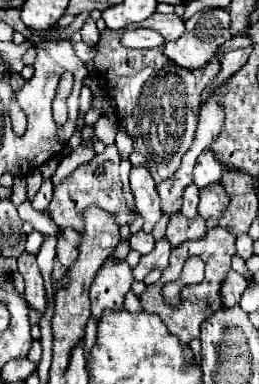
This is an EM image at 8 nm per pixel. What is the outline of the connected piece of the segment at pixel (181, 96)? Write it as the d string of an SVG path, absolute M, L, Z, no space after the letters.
M109 28L103 32L103 36L97 44L97 56L95 56L97 74L99 74L101 82L105 84L109 98L115 102L115 110L117 110L117 118L119 118L121 126L133 138L133 152L129 156L131 164L145 166L151 172L155 184L159 184L175 174L175 170L181 164L181 158L191 148L191 142L193 142L195 130L197 130L197 120L199 120L199 106L201 106L199 96L201 96L203 88L219 74L221 62L215 58L205 68L187 72L185 68L169 64L169 60L163 56L163 46L149 48L149 50L131 50L121 44L121 34L123 34L123 30L111 32Z

